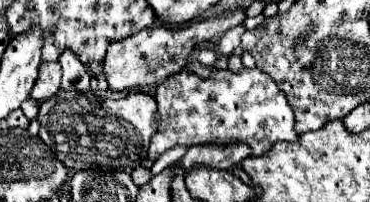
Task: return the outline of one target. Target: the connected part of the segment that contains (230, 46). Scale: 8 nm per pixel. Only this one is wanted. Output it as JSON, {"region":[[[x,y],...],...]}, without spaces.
{"region":[[[239,25],[239,27],[235,27],[235,29],[231,29],[231,31],[227,31],[219,41],[217,41],[217,45],[215,45],[215,51],[219,53],[233,53],[233,49],[239,45],[239,41],[241,41],[241,35],[245,33],[245,27],[243,25]]]}

